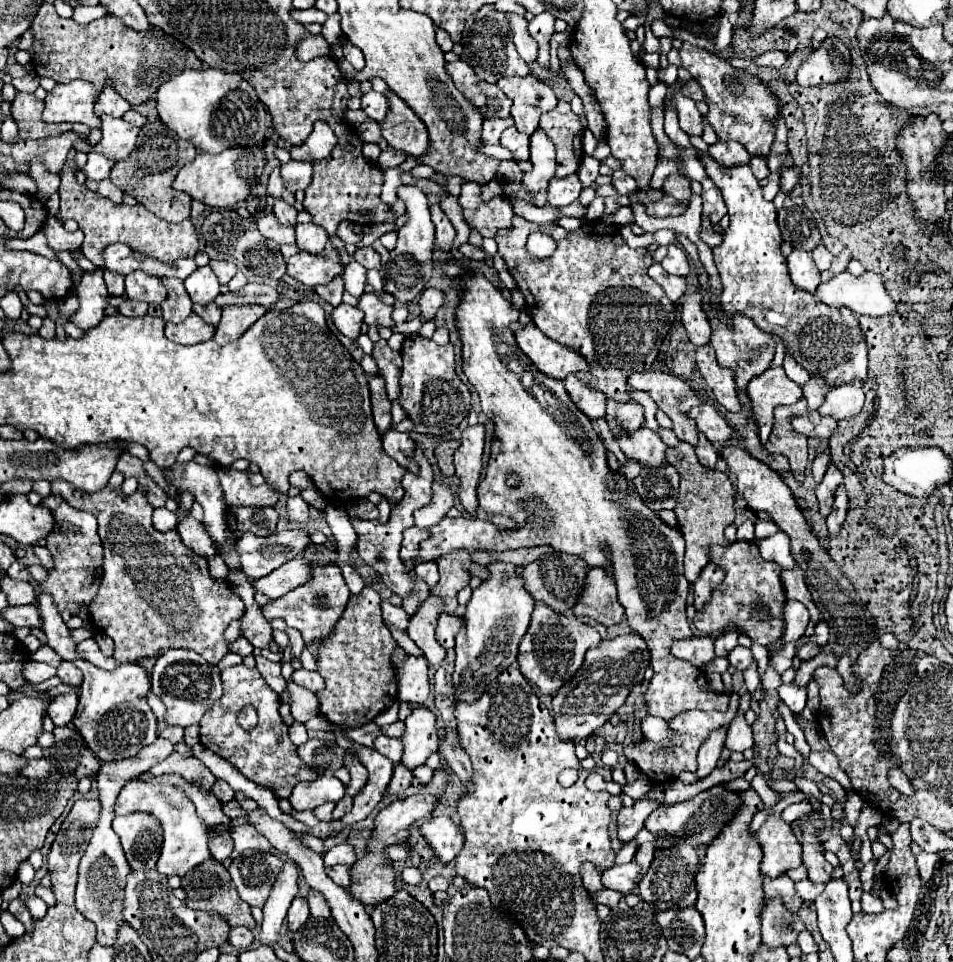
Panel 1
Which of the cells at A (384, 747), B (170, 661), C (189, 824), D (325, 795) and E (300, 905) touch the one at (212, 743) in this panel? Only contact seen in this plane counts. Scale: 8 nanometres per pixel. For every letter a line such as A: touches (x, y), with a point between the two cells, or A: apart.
A: apart
B: touches (217, 700)
C: apart
D: touches (301, 781)
E: apart

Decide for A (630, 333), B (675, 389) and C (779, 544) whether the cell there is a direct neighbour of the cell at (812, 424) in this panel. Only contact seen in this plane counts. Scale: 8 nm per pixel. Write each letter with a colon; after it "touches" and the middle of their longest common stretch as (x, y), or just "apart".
A: apart
B: apart
C: apart

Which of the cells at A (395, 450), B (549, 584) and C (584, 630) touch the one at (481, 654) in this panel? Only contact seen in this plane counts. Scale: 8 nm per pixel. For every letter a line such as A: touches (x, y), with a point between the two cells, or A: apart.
A: apart
B: touches (525, 588)
C: touches (523, 634)

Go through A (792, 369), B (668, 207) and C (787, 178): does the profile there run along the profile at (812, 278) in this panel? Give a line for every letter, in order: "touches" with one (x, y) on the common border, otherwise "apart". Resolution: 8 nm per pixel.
A: apart
B: apart
C: apart

